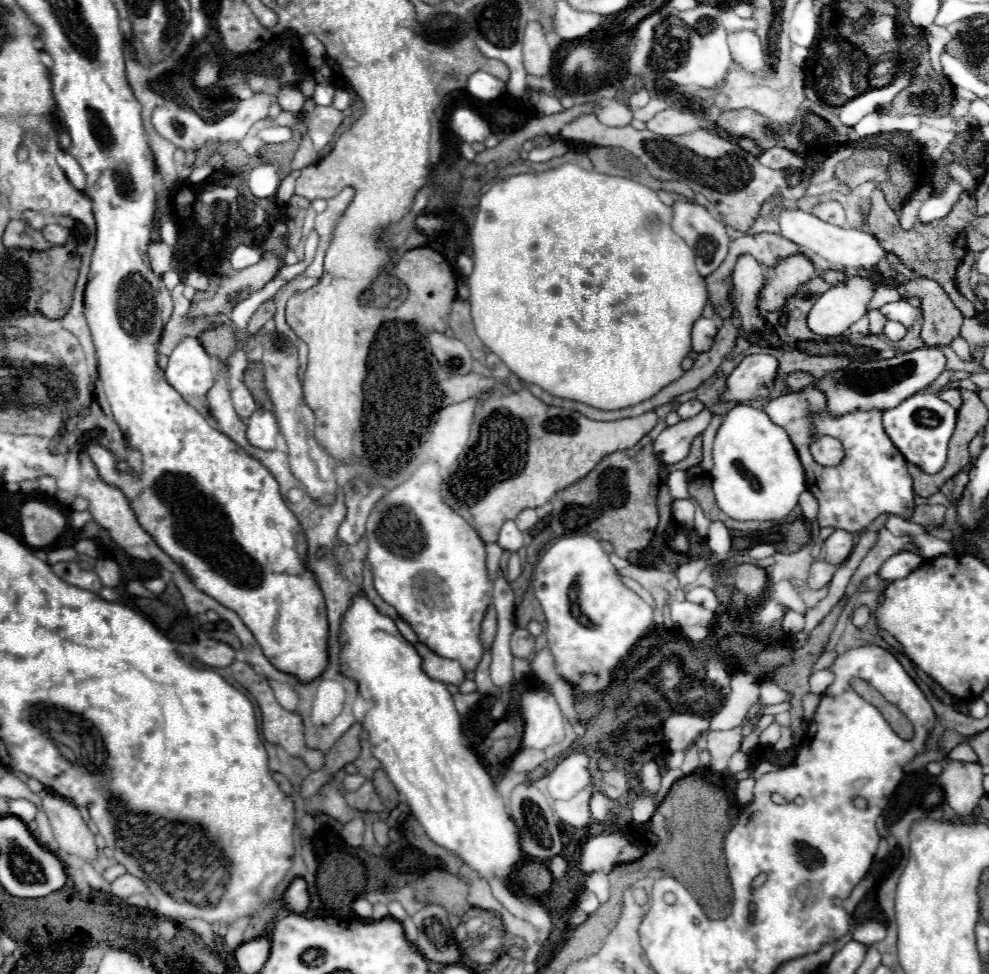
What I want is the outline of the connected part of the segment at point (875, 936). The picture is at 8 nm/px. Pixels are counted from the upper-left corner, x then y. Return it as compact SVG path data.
M862 922L852 928L852 938L862 944L876 944L886 938L886 928L878 922Z

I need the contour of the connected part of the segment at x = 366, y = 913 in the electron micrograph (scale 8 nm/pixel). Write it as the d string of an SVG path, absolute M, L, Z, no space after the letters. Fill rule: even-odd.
M358 898L354 902L354 912L358 918L364 918L364 920L370 920L372 918L372 904L366 900L366 898Z

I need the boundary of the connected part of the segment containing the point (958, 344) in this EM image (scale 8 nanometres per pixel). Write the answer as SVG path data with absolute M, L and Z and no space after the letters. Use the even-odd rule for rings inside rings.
M956 336L954 340L952 340L952 344L950 344L950 348L962 358L962 360L972 360L972 354L970 354L970 346L968 346L968 342L962 338L962 336Z

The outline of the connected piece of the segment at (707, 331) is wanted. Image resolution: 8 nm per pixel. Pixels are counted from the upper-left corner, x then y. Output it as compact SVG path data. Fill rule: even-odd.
M698 318L696 324L694 324L694 330L692 330L692 348L694 348L694 352L708 352L714 344L716 332L718 332L718 328L716 328L714 320Z

